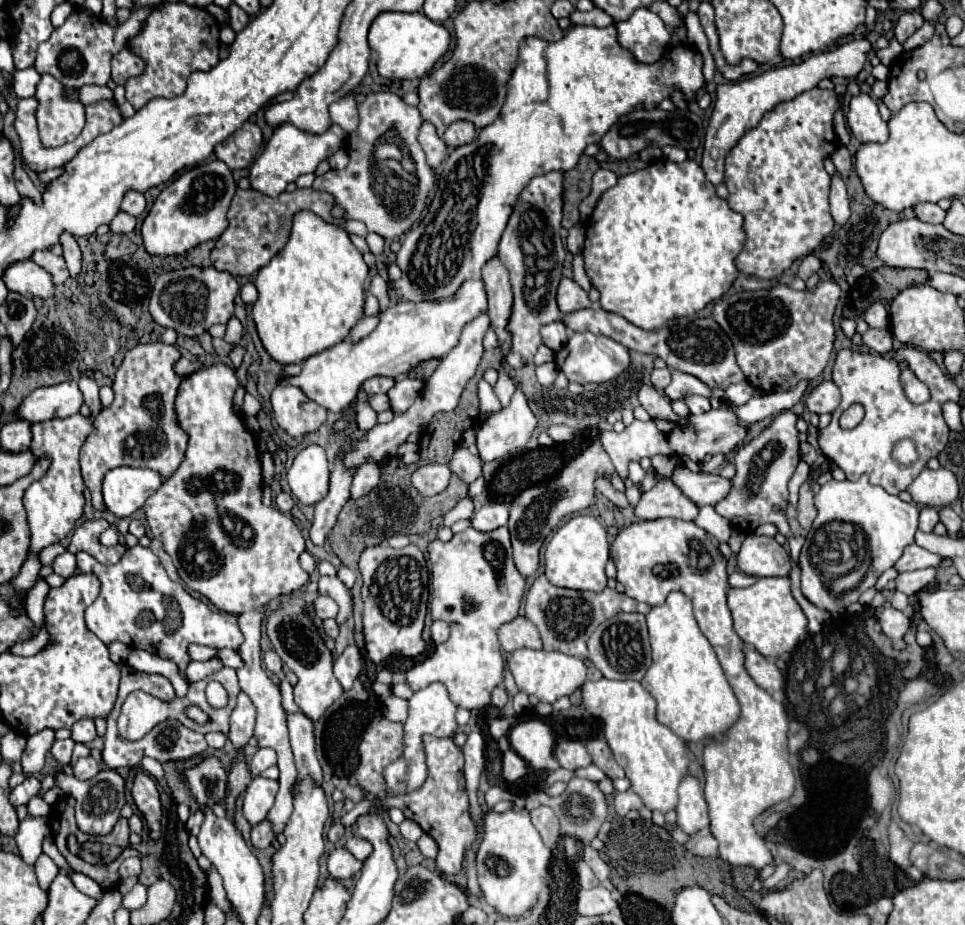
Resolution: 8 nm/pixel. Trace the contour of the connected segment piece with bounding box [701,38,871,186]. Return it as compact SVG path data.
M865 38L851 40L835 50L813 54L799 64L773 66L757 76L751 76L751 78L745 78L745 80L739 80L733 84L717 86L717 102L715 102L715 108L713 108L713 114L709 120L709 128L707 128L707 136L705 136L705 150L703 150L703 160L701 160L701 168L707 176L707 180L715 186L719 182L723 182L725 154L737 144L737 138L741 138L741 134L745 134L745 130L751 130L753 126L757 126L757 122L763 118L765 112L773 110L781 102L793 100L799 94L815 88L823 78L855 78L861 72L869 50L871 50L869 40L865 40Z

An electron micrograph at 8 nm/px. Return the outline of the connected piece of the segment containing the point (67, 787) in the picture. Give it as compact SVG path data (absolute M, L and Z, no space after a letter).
M55 770L53 772L55 776L55 782L57 786L65 792L65 794L71 794L77 804L75 804L75 818L77 818L77 826L81 832L85 834L91 834L91 836L107 836L115 822L119 820L121 816L121 808L125 806L125 780L121 778L121 774L117 770L103 770L99 772L95 778L91 780L77 780L75 776L69 776L65 772Z

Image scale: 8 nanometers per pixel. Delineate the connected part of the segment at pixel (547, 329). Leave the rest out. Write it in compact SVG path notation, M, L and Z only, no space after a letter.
M559 320L551 322L551 324L545 324L541 328L541 338L543 338L545 346L549 346L553 352L557 352L567 342L567 326Z

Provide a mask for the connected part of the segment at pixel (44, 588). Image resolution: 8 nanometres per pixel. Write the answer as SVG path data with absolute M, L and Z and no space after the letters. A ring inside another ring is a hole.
M45 580L35 582L35 586L31 586L29 592L27 592L27 614L29 614L29 618L35 624L33 634L37 634L39 628L41 628L41 622L43 622L43 602L47 598L47 592L49 592L49 584Z

